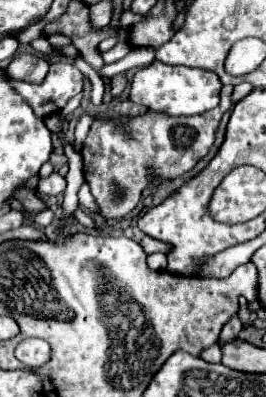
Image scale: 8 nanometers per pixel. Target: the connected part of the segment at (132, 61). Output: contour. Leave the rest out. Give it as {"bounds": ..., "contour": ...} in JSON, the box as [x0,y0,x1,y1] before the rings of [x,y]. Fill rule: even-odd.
{"bounds":[100,47,154,79],"contour":[[[136,47],[124,59],[120,59],[116,63],[110,63],[110,65],[104,65],[102,71],[100,71],[100,75],[106,75],[106,77],[112,79],[114,75],[130,71],[134,67],[146,67],[146,65],[152,63],[152,55],[154,55],[152,47]]]}

